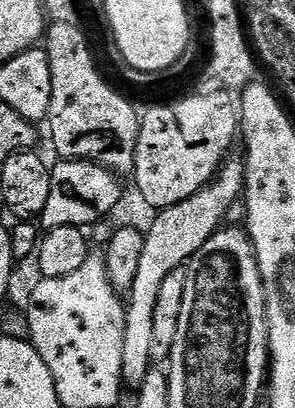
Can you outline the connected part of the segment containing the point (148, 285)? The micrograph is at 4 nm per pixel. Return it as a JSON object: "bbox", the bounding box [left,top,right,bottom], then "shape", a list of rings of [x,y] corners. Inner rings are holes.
{"bbox":[121,157,244,385],"shape":[[[234,157],[228,158],[223,166],[219,168],[214,179],[202,187],[193,197],[181,201],[172,207],[164,207],[158,212],[159,215],[151,223],[151,228],[145,231],[145,249],[141,249],[141,265],[137,265],[137,281],[133,281],[133,289],[129,292],[129,300],[126,304],[127,320],[125,321],[125,349],[121,353],[121,369],[123,370],[123,382],[127,385],[138,385],[145,381],[145,377],[153,369],[153,362],[150,359],[153,338],[153,317],[154,309],[157,306],[158,293],[161,283],[169,273],[182,268],[209,241],[209,237],[220,230],[223,218],[227,215],[227,210],[236,202],[240,202],[243,194],[243,168],[244,164],[239,163]]]}

